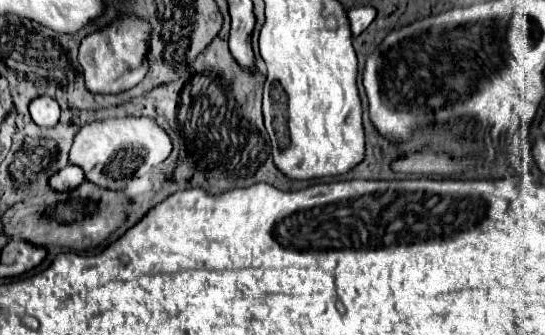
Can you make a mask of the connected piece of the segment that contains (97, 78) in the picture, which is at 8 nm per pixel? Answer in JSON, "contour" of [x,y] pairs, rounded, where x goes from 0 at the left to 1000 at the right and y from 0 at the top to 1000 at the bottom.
{"contour":[[[226,51],[207,75],[160,104],[145,140],[145,194],[152,206],[156,254],[167,278],[215,284],[248,260],[273,200],[259,200],[273,128],[273,69],[251,51]]]}

